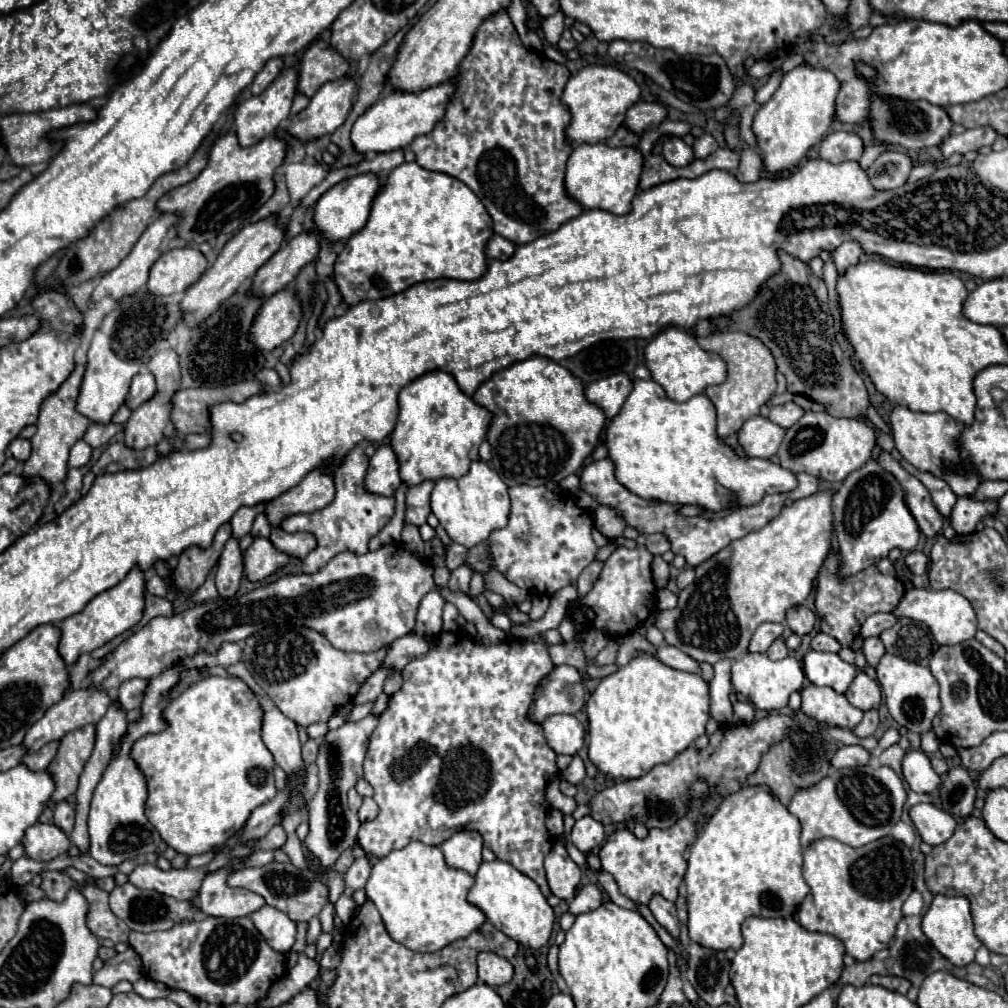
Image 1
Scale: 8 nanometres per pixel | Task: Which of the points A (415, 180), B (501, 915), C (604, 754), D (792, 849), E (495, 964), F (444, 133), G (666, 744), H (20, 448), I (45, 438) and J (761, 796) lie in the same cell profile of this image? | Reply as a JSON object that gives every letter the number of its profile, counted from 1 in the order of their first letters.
{"A":1,"B":2,"C":3,"D":4,"E":5,"F":6,"G":3,"H":7,"I":8,"J":4}

